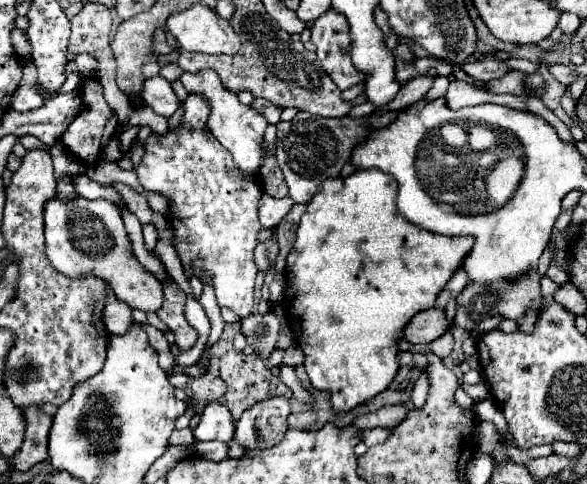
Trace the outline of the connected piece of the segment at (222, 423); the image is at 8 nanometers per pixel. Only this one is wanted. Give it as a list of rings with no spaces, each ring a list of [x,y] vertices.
[[[212,402],[200,416],[200,424],[194,430],[198,442],[206,440],[220,440],[230,442],[234,438],[234,422],[226,406],[220,402]]]

